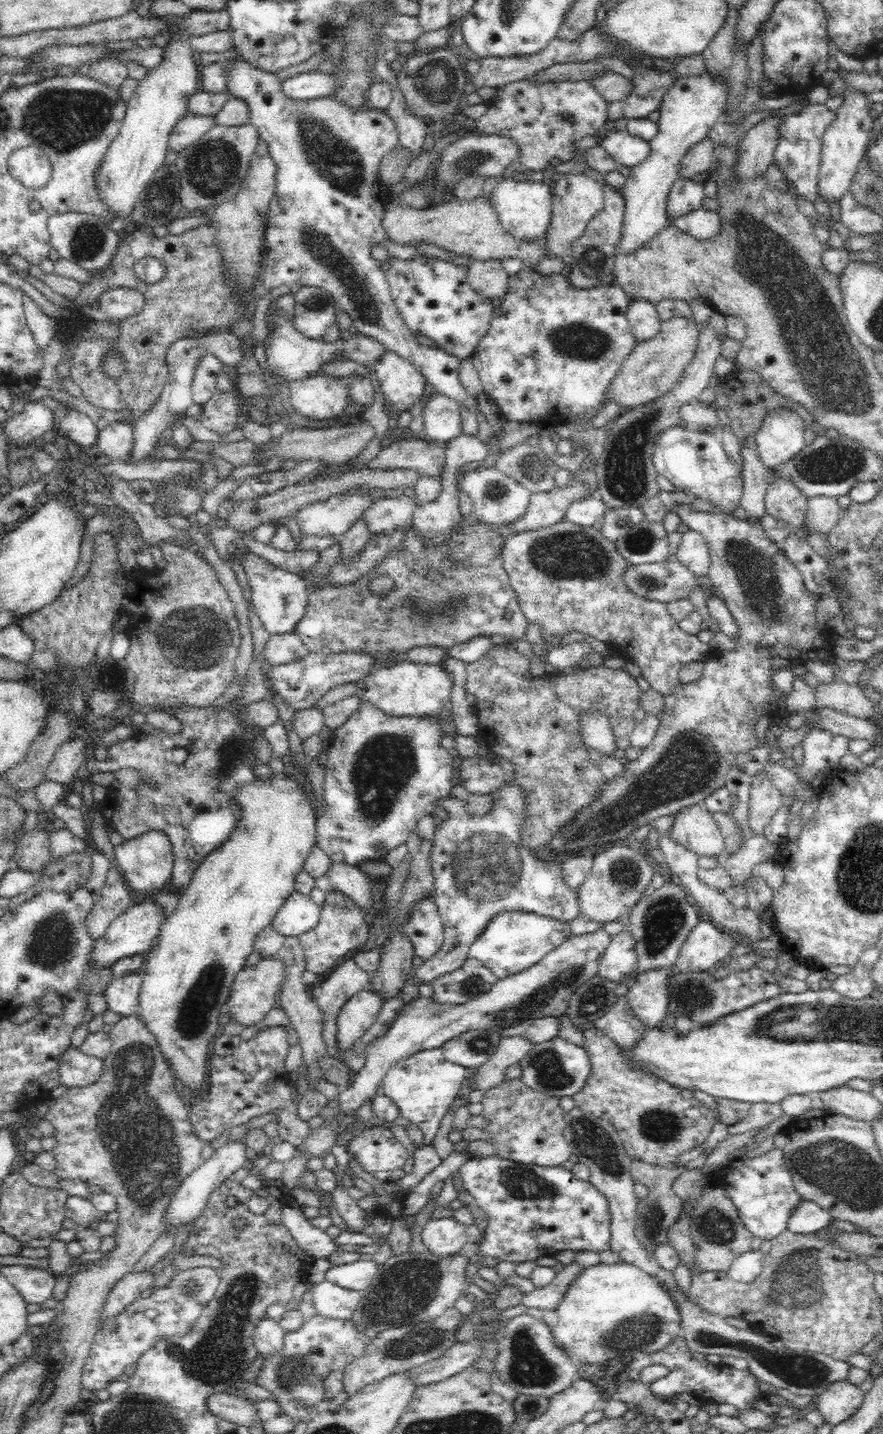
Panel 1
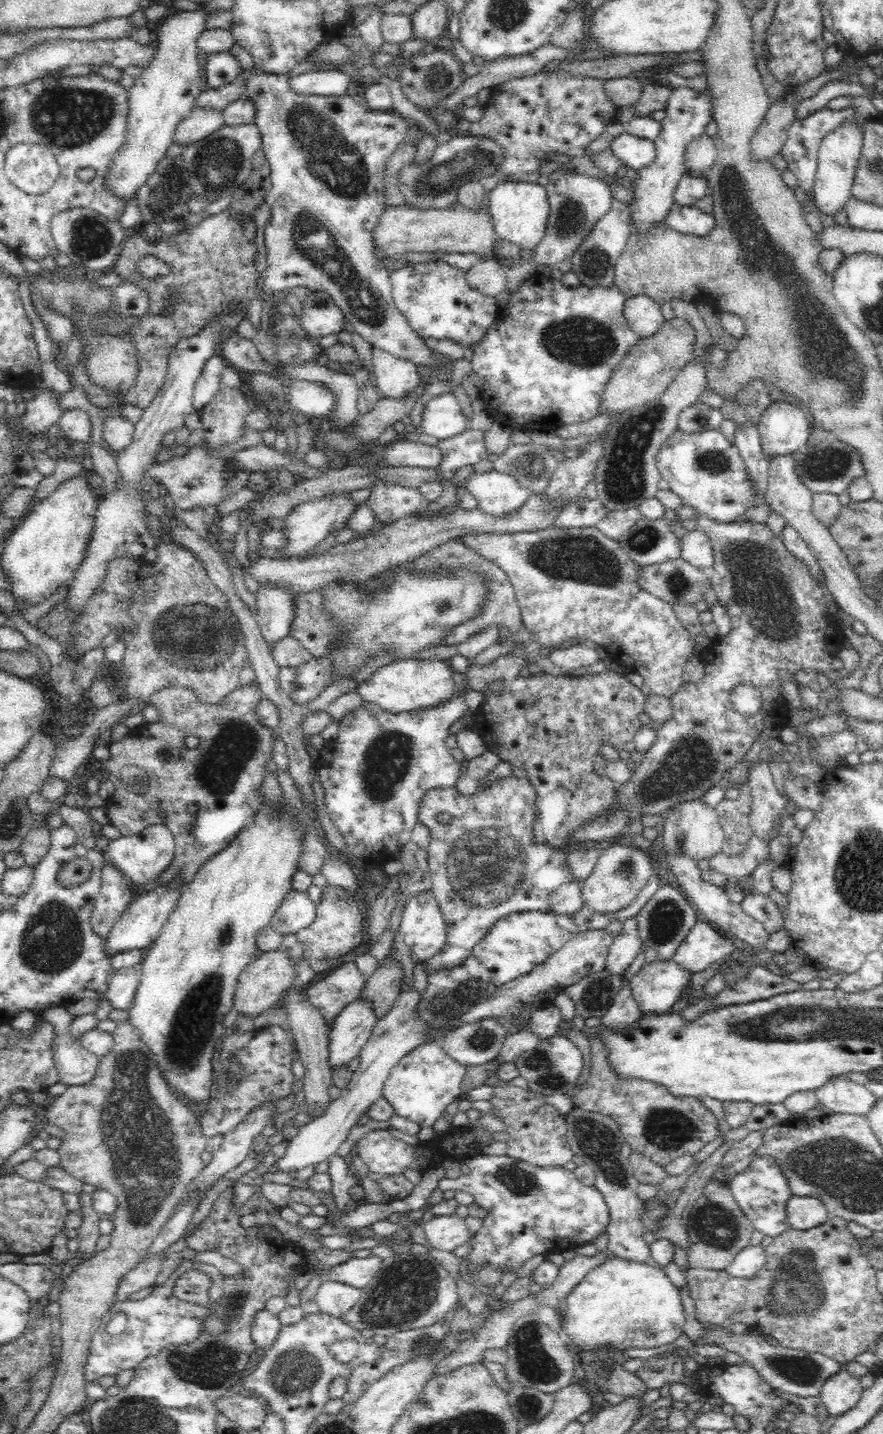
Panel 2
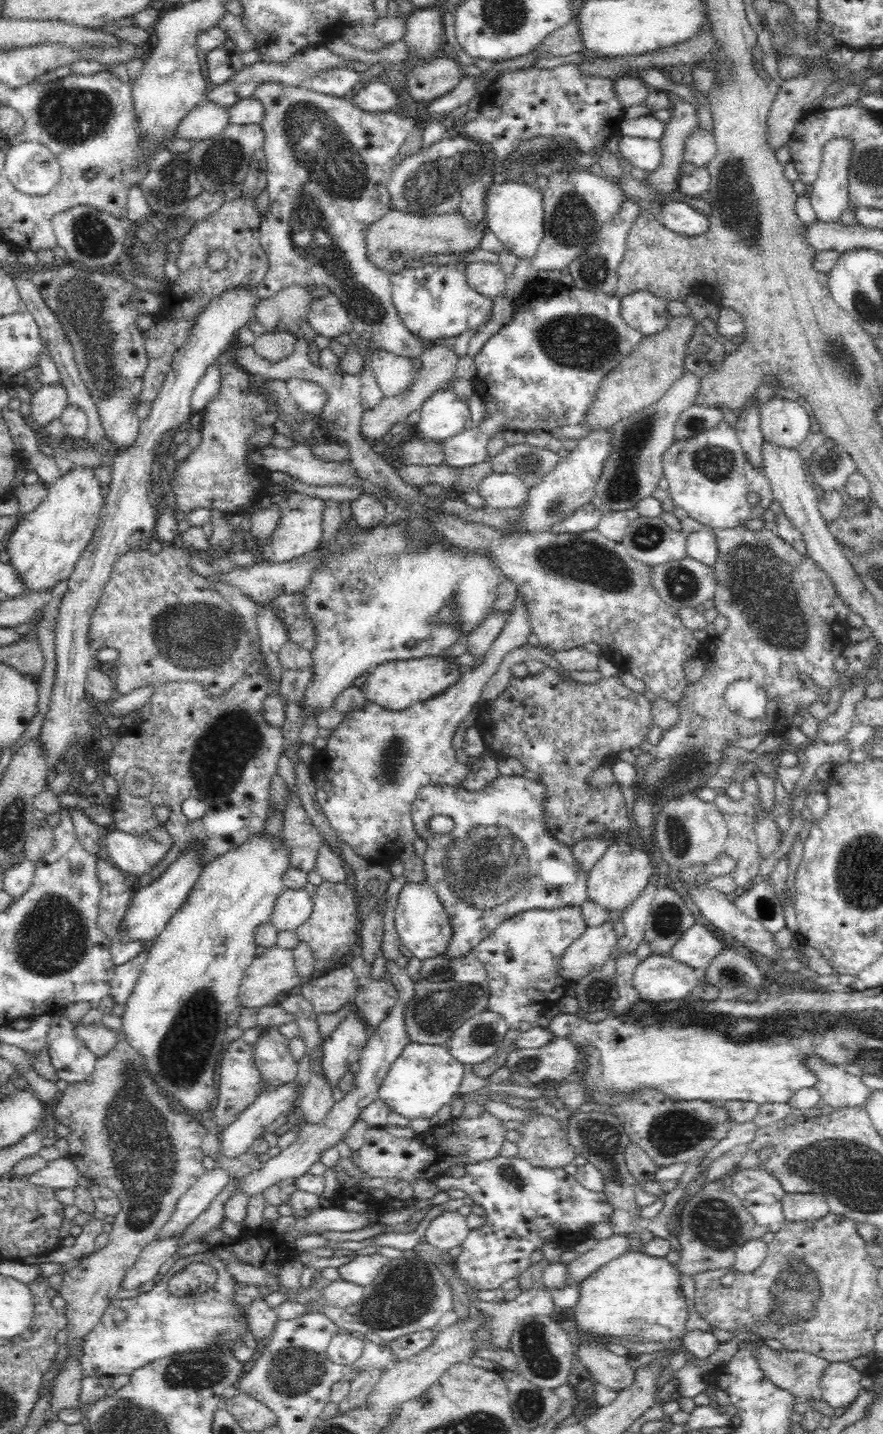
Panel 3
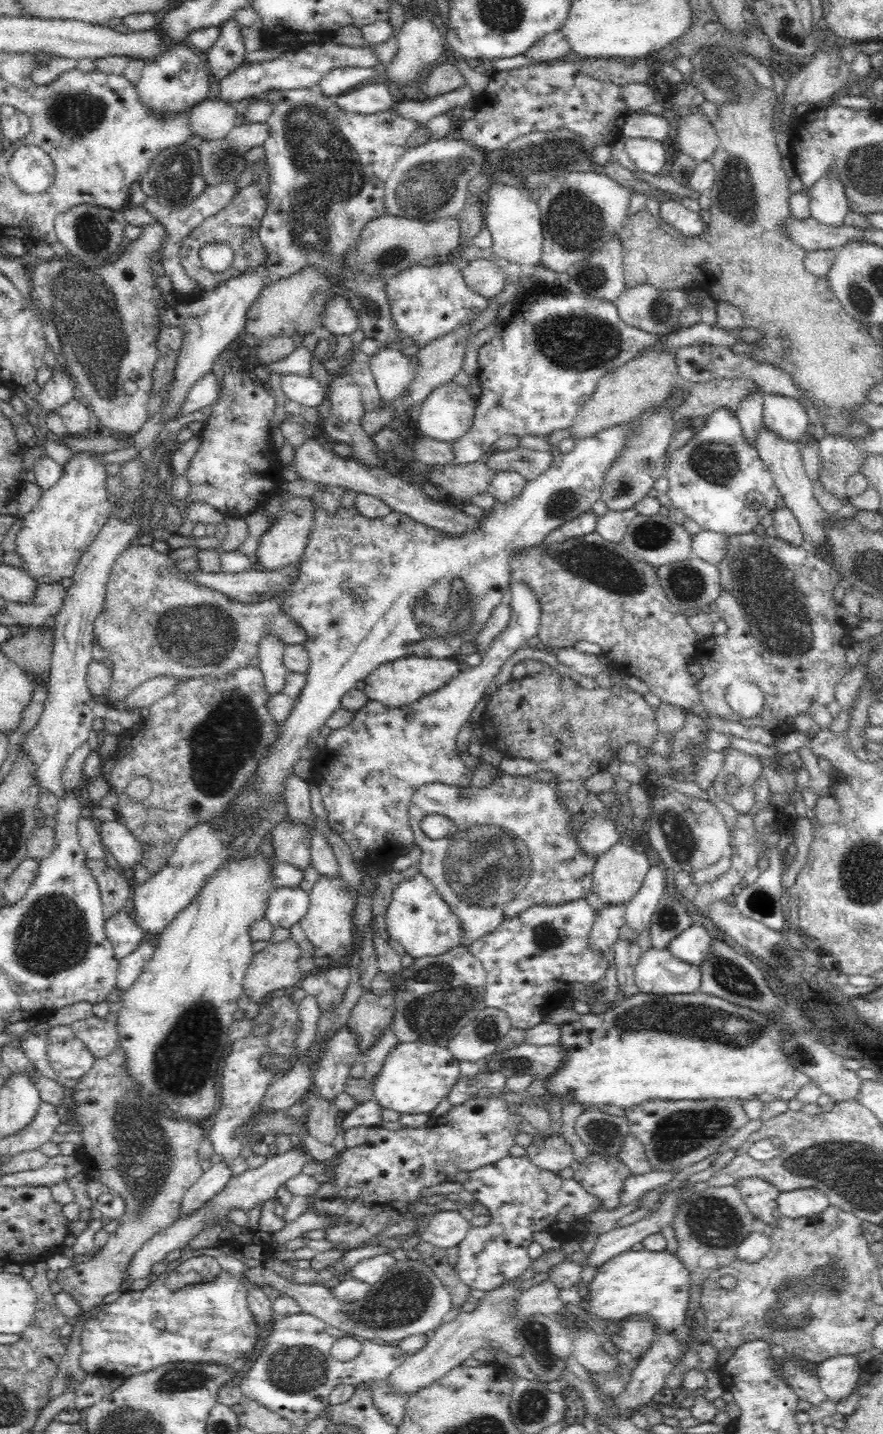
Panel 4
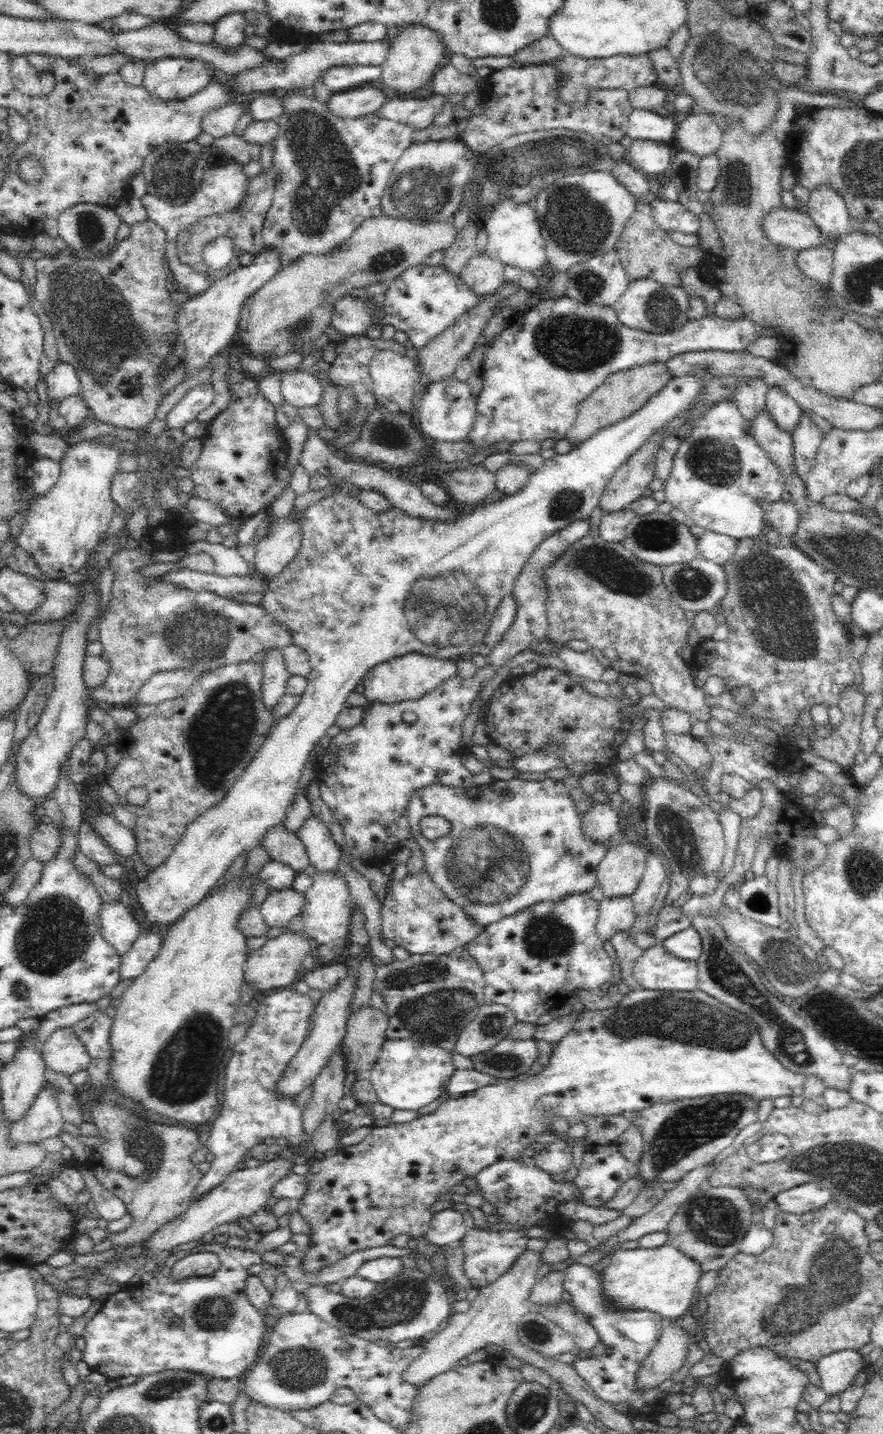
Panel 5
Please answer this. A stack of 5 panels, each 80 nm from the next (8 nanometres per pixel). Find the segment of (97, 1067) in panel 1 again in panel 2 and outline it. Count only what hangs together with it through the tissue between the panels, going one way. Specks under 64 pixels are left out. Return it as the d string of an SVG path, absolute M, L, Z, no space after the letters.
M63 1006L45 1008L40 1014L54 1027L52 1056L60 1077L59 1082L71 1086L92 1081L100 1058L86 1050L71 1033L73 1016Z

